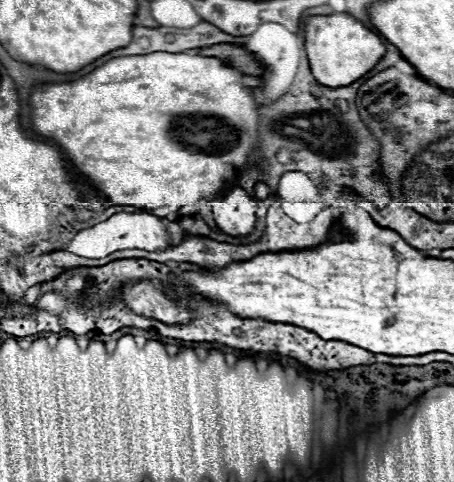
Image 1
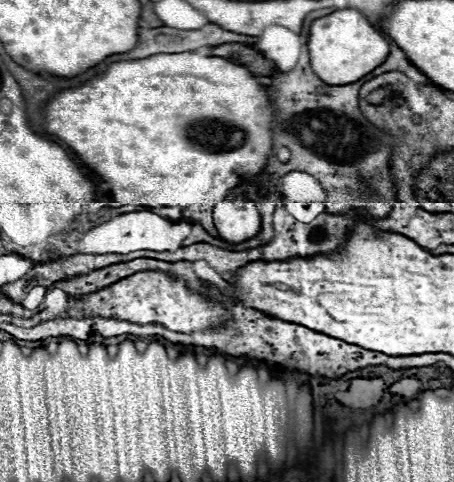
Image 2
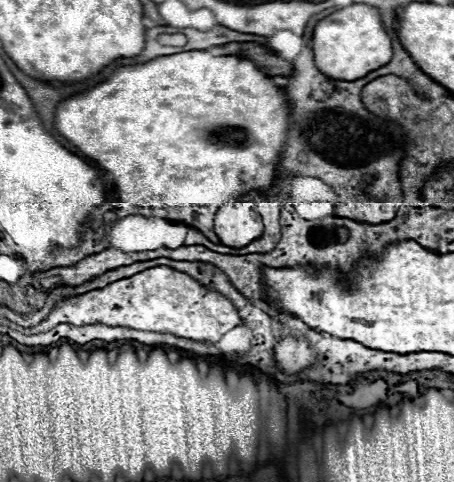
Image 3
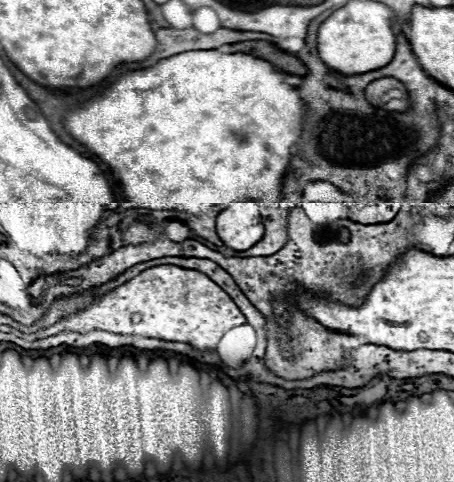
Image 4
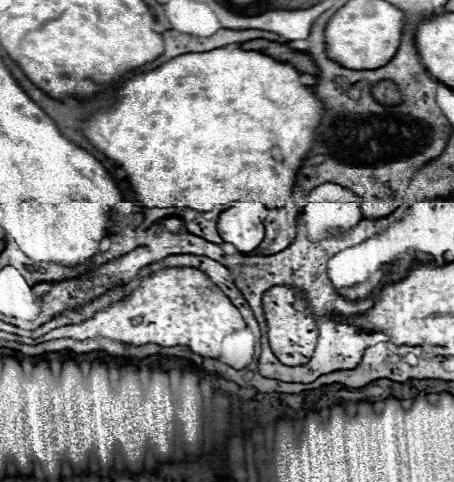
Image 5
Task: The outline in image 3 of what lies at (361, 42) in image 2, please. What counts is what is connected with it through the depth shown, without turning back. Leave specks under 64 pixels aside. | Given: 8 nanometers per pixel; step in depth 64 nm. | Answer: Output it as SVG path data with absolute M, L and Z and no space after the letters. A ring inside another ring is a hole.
M350 4L334 14L322 18L314 28L312 50L316 66L328 76L338 80L358 80L372 72L372 68L380 68L388 64L392 58L392 38L388 36L380 10L368 4Z

